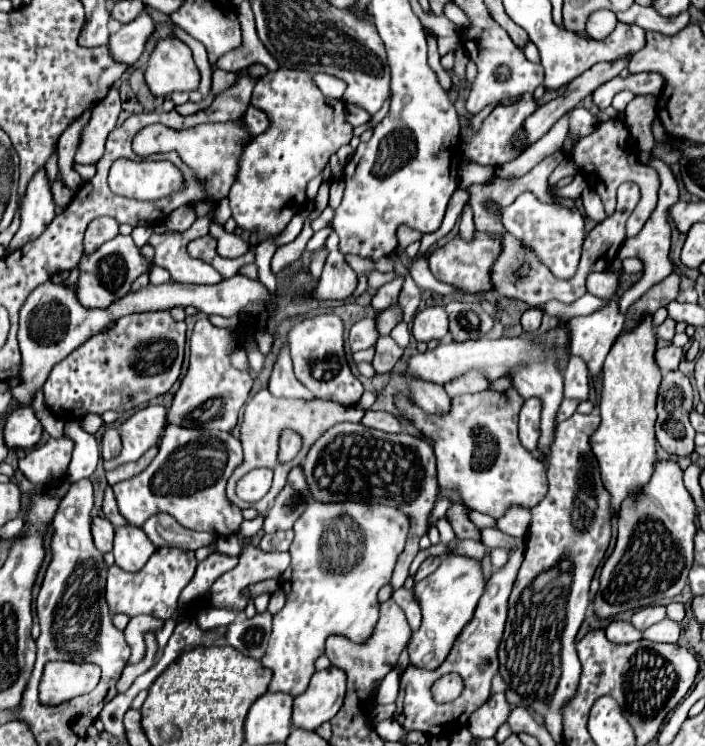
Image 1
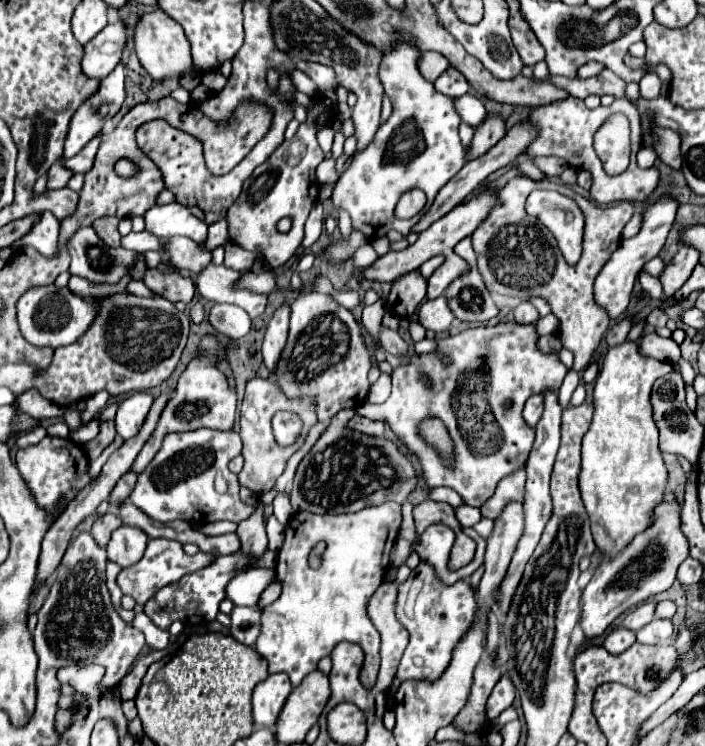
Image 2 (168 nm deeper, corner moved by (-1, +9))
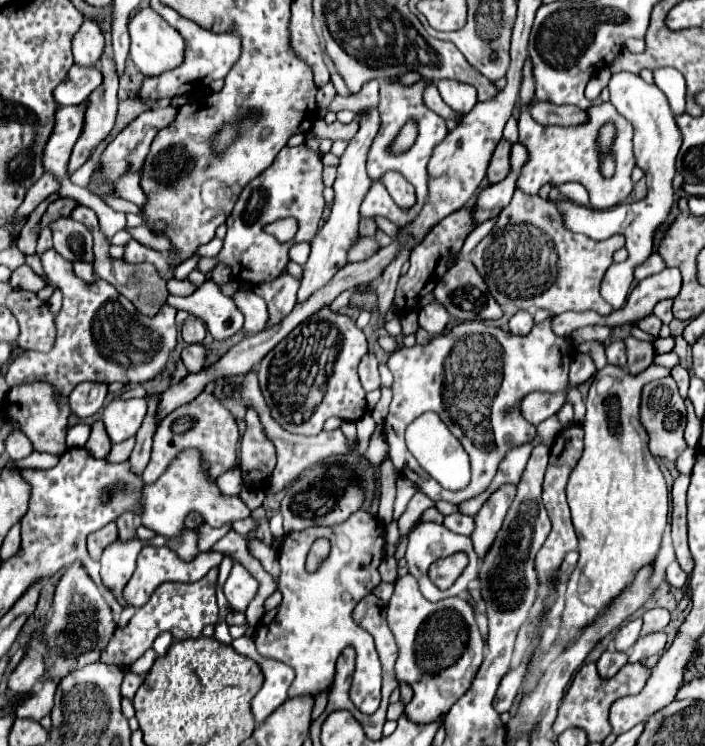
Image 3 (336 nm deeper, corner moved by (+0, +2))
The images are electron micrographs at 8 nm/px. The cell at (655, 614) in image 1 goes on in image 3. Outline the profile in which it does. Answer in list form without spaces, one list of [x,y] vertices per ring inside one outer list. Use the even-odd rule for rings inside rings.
[[[634,619],[630,623],[626,623],[624,627],[620,627],[620,631],[616,633],[616,649],[618,651],[628,651],[640,637],[640,631],[642,631],[642,619]]]

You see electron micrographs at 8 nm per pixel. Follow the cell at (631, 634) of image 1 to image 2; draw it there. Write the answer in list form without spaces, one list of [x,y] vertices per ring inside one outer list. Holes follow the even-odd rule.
[[[617,628],[617,630],[613,630],[613,632],[605,638],[603,646],[605,646],[605,650],[607,650],[609,654],[617,656],[617,654],[625,652],[627,648],[631,648],[633,642],[635,642],[635,634],[633,634],[633,632],[627,632],[625,628]]]

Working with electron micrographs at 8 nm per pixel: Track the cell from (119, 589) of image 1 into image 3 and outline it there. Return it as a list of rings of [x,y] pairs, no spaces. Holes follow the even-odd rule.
[[[144,547],[138,555],[138,565],[134,575],[130,577],[130,581],[124,587],[124,601],[134,605],[134,607],[142,607],[148,603],[150,595],[156,591],[158,585],[166,583],[166,581],[184,581],[184,583],[192,583],[202,579],[210,569],[220,567],[222,563],[222,553],[214,553],[214,551],[206,551],[200,553],[194,561],[182,561],[170,547]]]

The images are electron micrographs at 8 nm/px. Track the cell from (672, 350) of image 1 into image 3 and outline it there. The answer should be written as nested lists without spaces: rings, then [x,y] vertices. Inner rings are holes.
[[[628,337],[624,339],[626,343],[626,351],[628,351],[628,371],[630,373],[640,373],[644,371],[646,367],[650,367],[654,363],[654,357],[656,357],[656,349],[652,343],[648,341],[638,341],[634,337]]]

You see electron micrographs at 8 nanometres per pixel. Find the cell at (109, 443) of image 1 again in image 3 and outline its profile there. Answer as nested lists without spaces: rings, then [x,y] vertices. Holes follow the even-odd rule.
[[[98,419],[98,421],[92,425],[92,433],[90,433],[90,439],[86,441],[84,449],[86,449],[94,459],[104,459],[104,457],[110,453],[110,447],[112,447],[112,441],[110,441],[110,437],[106,435],[104,423]]]

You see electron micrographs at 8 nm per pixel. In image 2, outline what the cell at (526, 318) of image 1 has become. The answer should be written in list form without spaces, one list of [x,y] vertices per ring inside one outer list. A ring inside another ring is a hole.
[[[521,302],[513,312],[515,312],[515,322],[519,324],[533,324],[539,320],[539,312],[531,302]]]

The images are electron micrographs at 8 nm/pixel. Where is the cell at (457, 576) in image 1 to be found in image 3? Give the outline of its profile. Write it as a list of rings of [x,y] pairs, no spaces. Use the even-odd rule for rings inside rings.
[[[408,573],[396,581],[394,595],[388,603],[388,625],[400,649],[396,679],[408,683],[414,691],[412,701],[406,705],[406,715],[414,723],[430,723],[448,713],[468,691],[484,659],[484,639],[474,621],[474,611],[462,597],[430,603],[420,593],[418,581]]]

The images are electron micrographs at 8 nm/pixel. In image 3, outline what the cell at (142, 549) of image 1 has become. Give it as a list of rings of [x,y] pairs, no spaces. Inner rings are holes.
[[[156,535],[154,538],[142,541],[138,537],[132,537],[128,541],[116,539],[114,543],[110,543],[110,547],[104,549],[102,559],[100,559],[100,575],[102,575],[102,583],[106,589],[110,589],[114,593],[114,597],[118,599],[118,603],[123,607],[126,601],[122,599],[122,589],[128,583],[128,579],[134,573],[136,567],[136,559],[142,551],[142,547],[148,545],[164,546],[167,538],[162,535]]]

